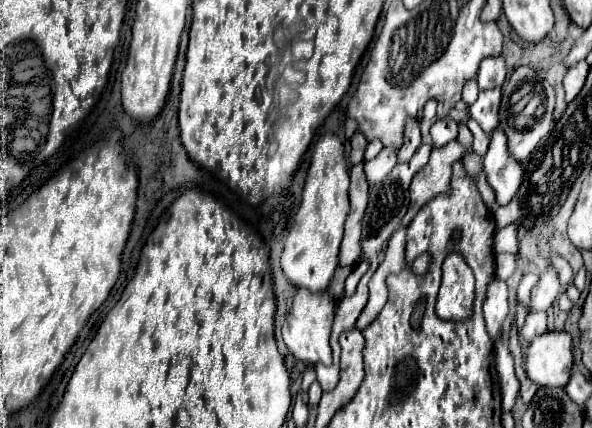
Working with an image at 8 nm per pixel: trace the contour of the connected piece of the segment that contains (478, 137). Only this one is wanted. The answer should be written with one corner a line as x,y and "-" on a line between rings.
470,119
468,121
468,127
470,127
470,131
472,131
472,135
474,135
474,141
472,141
472,149
478,153
478,155
484,155
486,153
486,149
488,149
488,135
484,135
484,131
482,131
482,127
474,121
474,119

